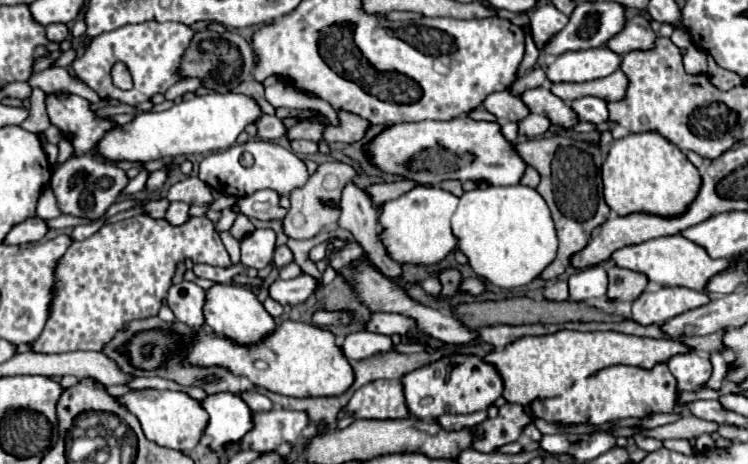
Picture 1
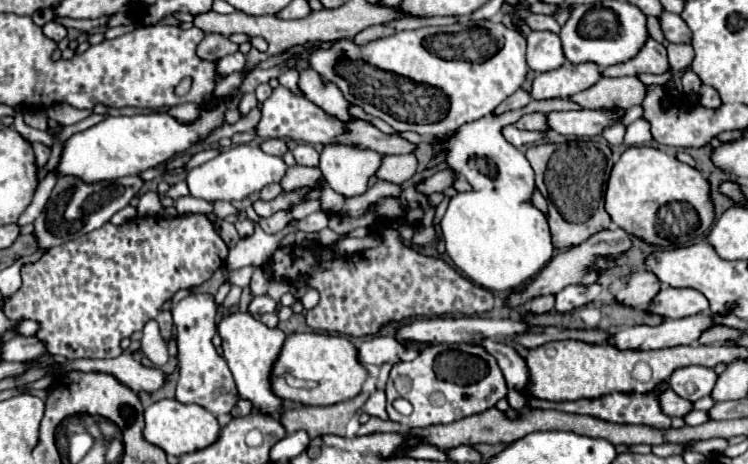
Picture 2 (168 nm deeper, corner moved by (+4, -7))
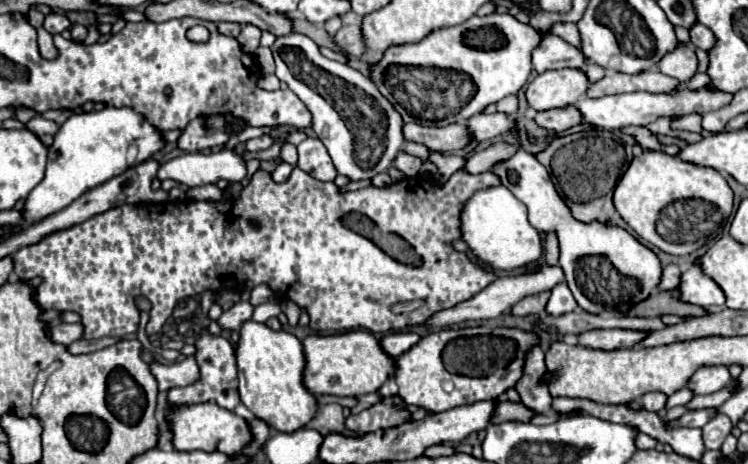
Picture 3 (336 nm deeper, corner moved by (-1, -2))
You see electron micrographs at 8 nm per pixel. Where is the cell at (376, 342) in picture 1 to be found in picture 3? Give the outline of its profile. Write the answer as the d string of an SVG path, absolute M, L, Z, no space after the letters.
M390 332L382 338L382 348L392 358L398 358L406 350L410 350L418 340L420 340L420 336L414 332Z

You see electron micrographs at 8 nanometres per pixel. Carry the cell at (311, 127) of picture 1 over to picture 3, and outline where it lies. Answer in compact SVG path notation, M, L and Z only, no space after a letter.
M266 134L266 136L260 136L260 138L252 138L246 142L246 150L252 150L252 152L258 152L258 150L266 150L272 146L272 136Z

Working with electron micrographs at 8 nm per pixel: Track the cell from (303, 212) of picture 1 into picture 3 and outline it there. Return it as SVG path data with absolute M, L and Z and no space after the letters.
M284 142L282 144L282 148L280 148L280 156L278 156L280 160L286 160L288 164L292 164L292 166L296 166L296 146L294 144L290 144L290 142Z

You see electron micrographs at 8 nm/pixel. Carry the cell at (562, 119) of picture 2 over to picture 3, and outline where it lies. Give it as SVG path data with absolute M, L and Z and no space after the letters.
M706 84L704 88L690 90L690 88L680 88L676 94L648 94L648 92L632 92L632 94L618 94L618 96L604 96L604 98L584 98L576 106L584 114L584 122L596 126L596 128L606 128L606 130L618 130L622 126L630 124L640 124L648 126L656 122L660 116L670 116L670 118L682 118L686 114L706 114L710 110L718 110L726 104L732 102L730 92L722 92L718 88L712 88Z

